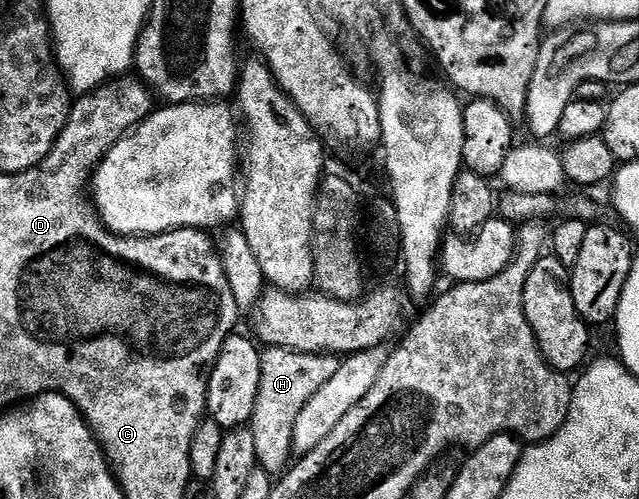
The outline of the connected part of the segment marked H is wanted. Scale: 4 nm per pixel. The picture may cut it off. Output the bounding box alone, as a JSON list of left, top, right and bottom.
[248,348,339,475]

